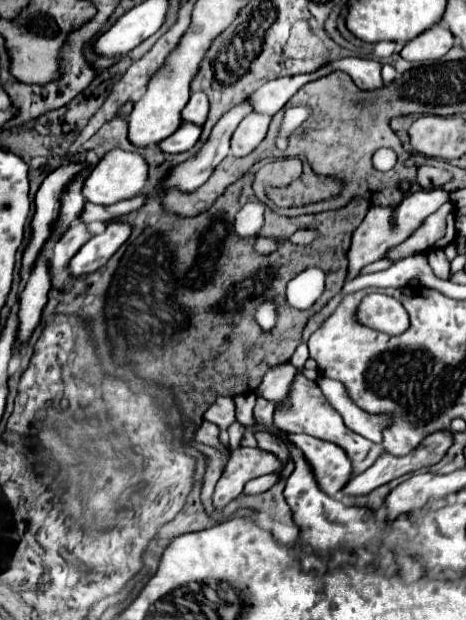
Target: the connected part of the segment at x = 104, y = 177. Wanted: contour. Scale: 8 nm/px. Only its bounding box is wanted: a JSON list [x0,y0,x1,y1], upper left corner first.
[83,149,149,205]

